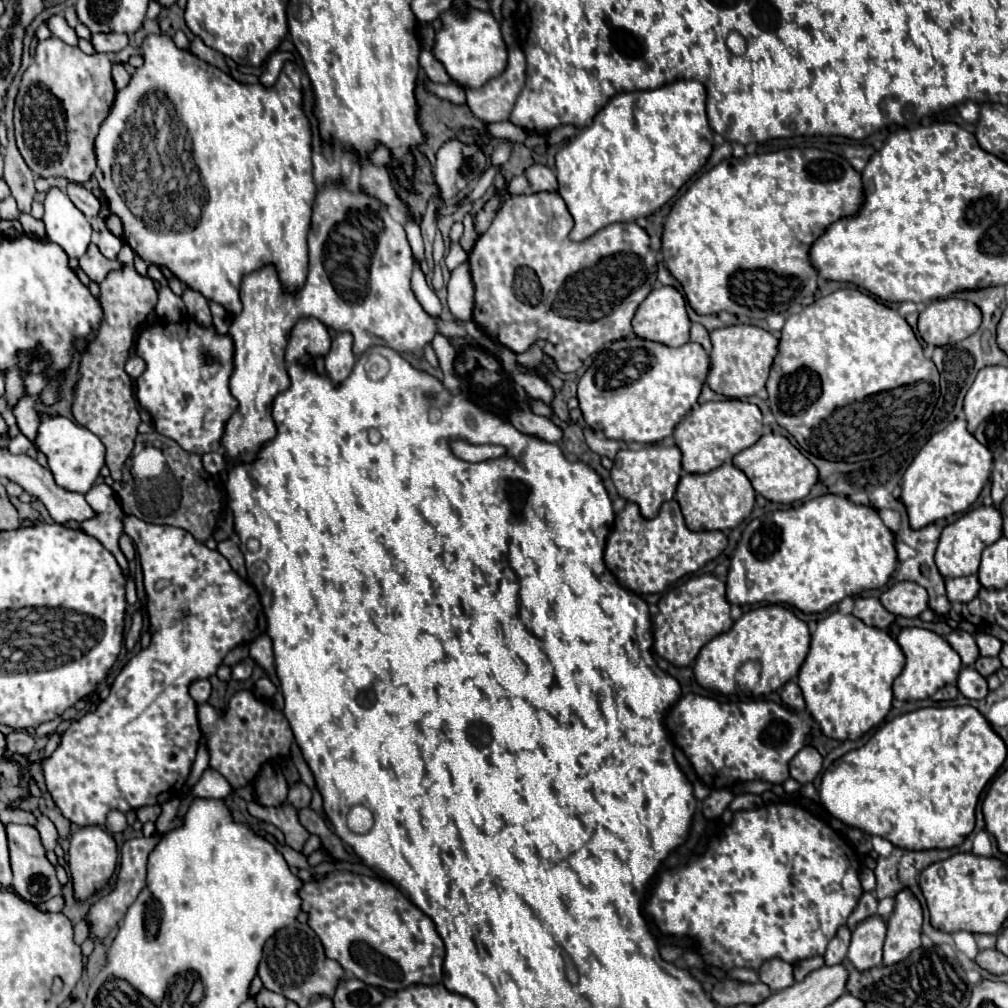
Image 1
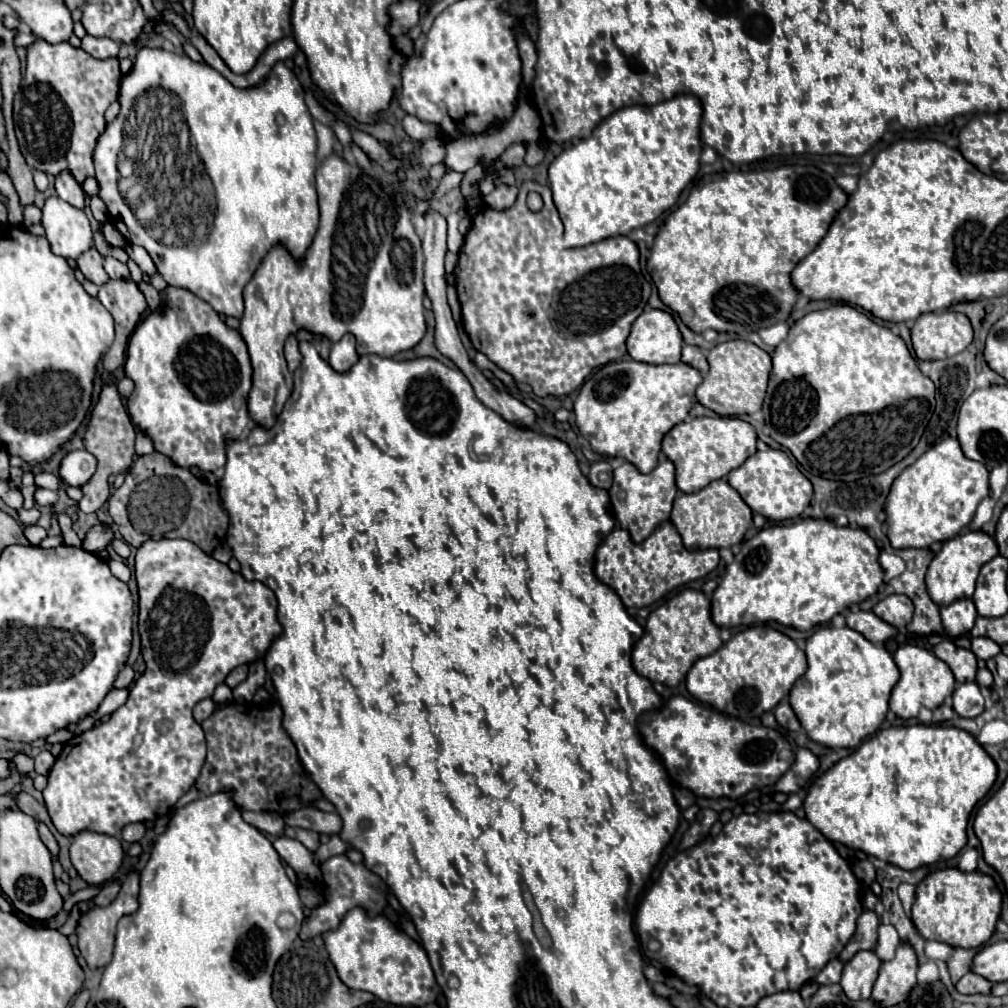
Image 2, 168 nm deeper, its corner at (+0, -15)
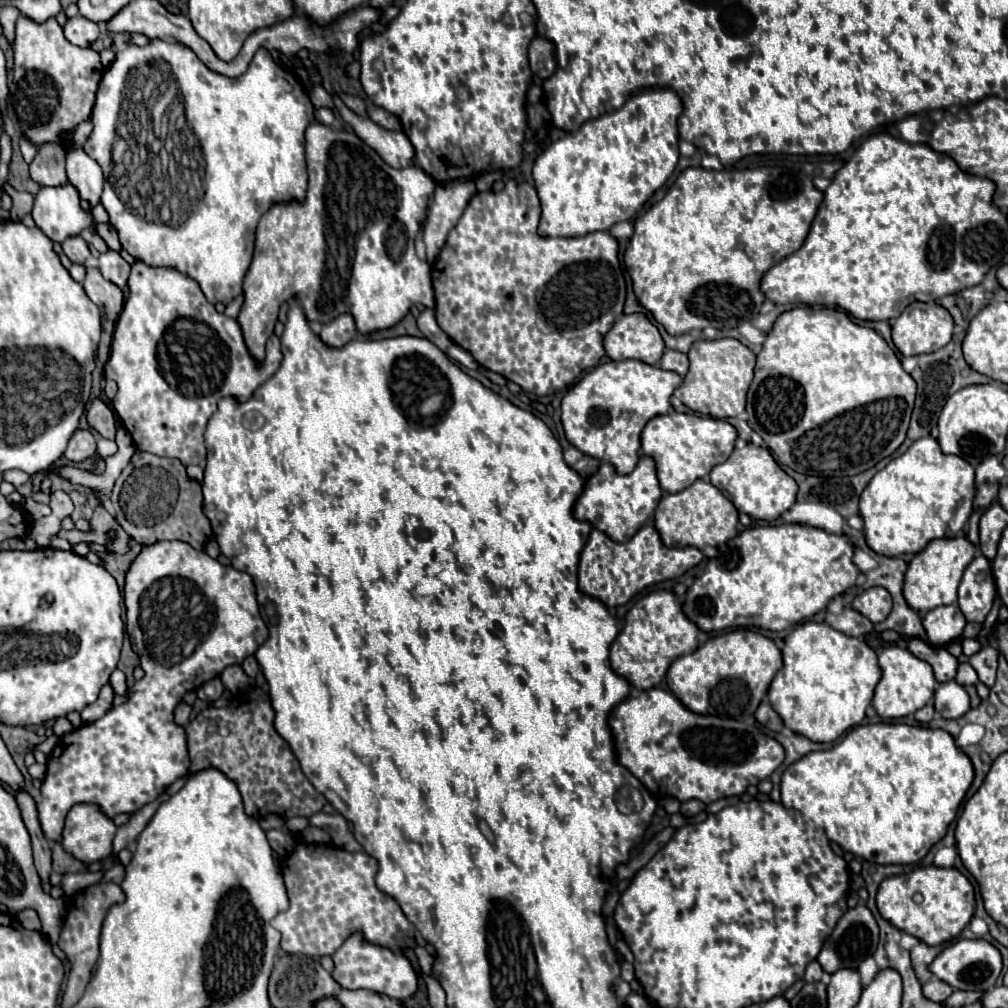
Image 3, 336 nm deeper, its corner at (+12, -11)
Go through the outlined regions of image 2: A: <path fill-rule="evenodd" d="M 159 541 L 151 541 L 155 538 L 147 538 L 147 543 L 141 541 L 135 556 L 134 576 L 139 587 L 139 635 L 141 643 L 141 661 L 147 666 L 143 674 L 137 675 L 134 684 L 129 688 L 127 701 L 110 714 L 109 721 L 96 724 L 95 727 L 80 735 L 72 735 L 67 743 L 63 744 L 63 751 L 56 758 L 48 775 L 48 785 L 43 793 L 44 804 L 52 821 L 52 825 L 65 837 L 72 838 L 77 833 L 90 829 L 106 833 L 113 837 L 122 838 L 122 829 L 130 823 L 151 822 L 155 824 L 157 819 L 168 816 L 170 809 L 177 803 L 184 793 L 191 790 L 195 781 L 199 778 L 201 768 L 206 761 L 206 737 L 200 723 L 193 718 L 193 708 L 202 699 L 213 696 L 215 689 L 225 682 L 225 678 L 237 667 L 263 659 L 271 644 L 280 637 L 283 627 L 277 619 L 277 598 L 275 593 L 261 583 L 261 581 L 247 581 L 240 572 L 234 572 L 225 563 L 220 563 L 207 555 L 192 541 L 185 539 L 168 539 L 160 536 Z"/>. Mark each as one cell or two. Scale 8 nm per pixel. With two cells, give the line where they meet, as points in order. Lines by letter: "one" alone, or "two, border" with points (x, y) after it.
A: one

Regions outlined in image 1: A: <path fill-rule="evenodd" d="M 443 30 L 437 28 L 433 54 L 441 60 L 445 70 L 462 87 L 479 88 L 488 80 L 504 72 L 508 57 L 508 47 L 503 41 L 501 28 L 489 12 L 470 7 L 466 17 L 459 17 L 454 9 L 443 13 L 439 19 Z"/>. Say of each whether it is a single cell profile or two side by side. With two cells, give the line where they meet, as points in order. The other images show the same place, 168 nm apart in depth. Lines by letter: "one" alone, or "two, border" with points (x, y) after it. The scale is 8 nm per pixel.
A: one

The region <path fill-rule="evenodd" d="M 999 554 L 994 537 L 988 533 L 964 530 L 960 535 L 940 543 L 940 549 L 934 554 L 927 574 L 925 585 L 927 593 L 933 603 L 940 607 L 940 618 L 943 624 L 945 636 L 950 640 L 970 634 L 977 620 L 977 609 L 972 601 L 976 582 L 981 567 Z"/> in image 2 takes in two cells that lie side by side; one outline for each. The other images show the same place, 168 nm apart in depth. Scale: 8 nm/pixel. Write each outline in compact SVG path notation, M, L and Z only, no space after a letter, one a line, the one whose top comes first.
M964 530L953 539L940 543L939 552L934 554L925 575L927 593L933 603L941 608L958 599L972 599L981 567L998 554L999 550L994 537L982 530Z
M958 599L940 608L945 636L950 640L970 634L977 620L977 609L972 599Z

